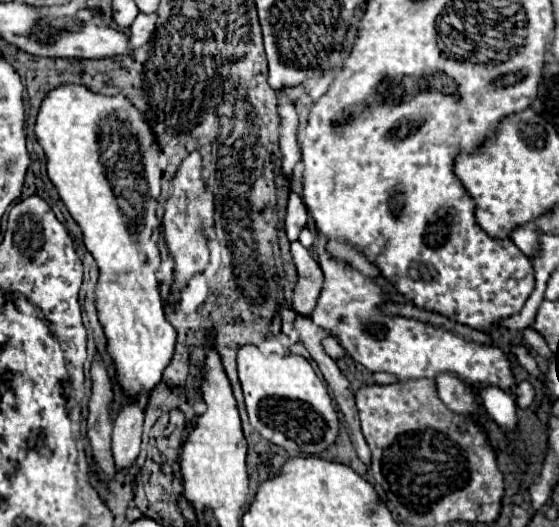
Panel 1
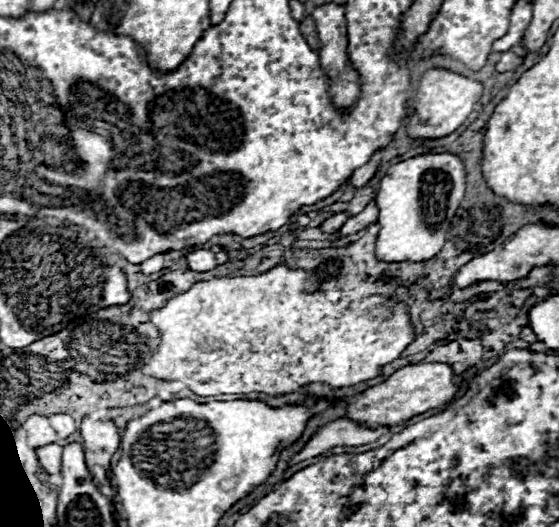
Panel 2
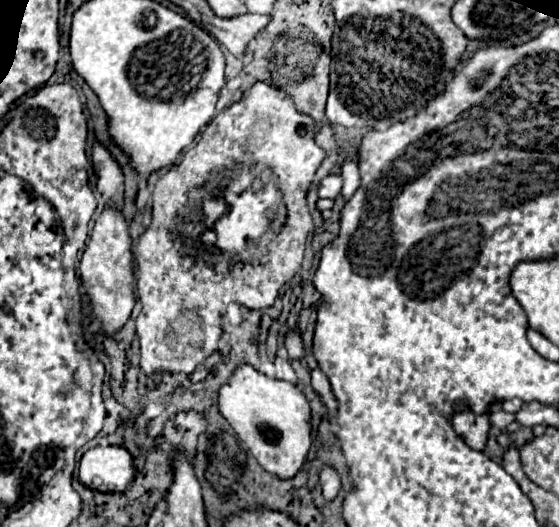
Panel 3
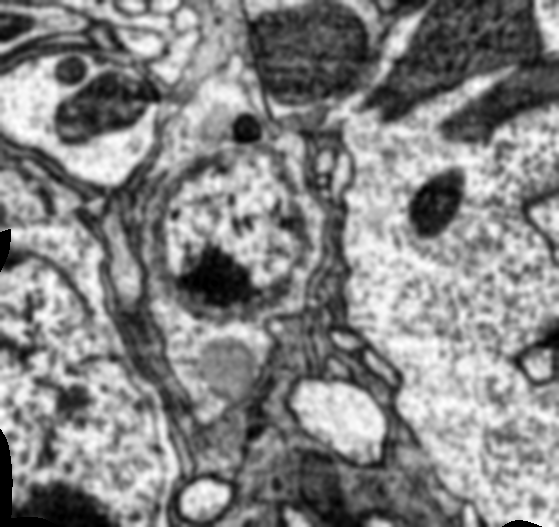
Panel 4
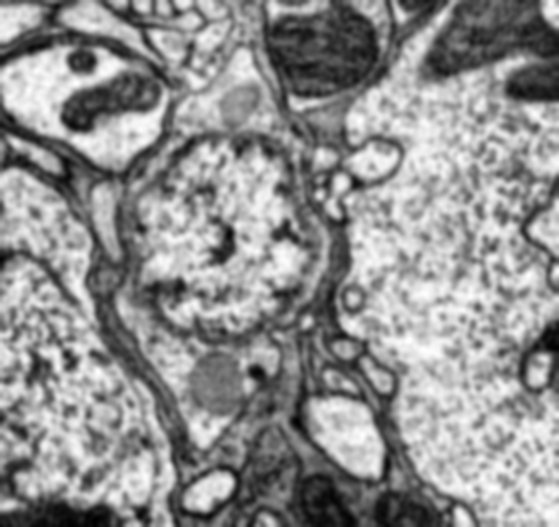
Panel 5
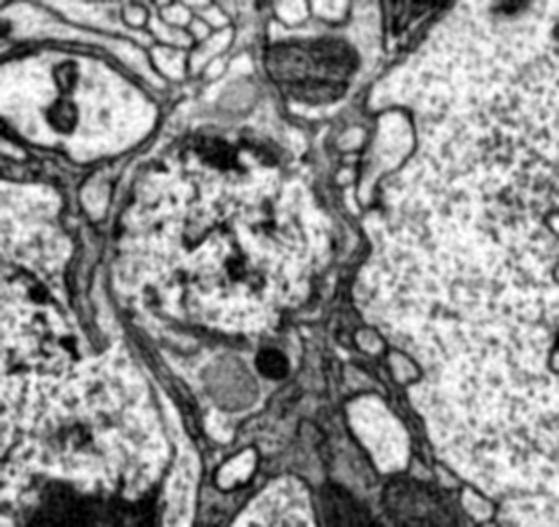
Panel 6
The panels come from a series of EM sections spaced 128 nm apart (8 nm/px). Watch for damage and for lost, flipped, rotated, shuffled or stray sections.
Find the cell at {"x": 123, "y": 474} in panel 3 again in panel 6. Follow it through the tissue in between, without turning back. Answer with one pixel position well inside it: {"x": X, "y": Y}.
{"x": 237, "y": 472}

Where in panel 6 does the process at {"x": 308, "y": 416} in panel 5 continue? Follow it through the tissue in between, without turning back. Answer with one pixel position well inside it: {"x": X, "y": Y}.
{"x": 380, "y": 430}

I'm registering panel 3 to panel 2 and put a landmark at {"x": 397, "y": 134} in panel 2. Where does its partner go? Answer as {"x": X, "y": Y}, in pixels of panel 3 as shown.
{"x": 333, "y": 430}

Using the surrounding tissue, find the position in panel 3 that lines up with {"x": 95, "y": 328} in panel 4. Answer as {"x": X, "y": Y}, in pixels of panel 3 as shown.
{"x": 71, "y": 267}

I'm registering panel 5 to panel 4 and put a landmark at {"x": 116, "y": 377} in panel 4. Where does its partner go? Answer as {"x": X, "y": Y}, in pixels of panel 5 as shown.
{"x": 104, "y": 381}

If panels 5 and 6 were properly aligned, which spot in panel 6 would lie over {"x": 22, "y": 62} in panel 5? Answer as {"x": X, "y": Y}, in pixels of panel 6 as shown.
{"x": 12, "y": 74}

